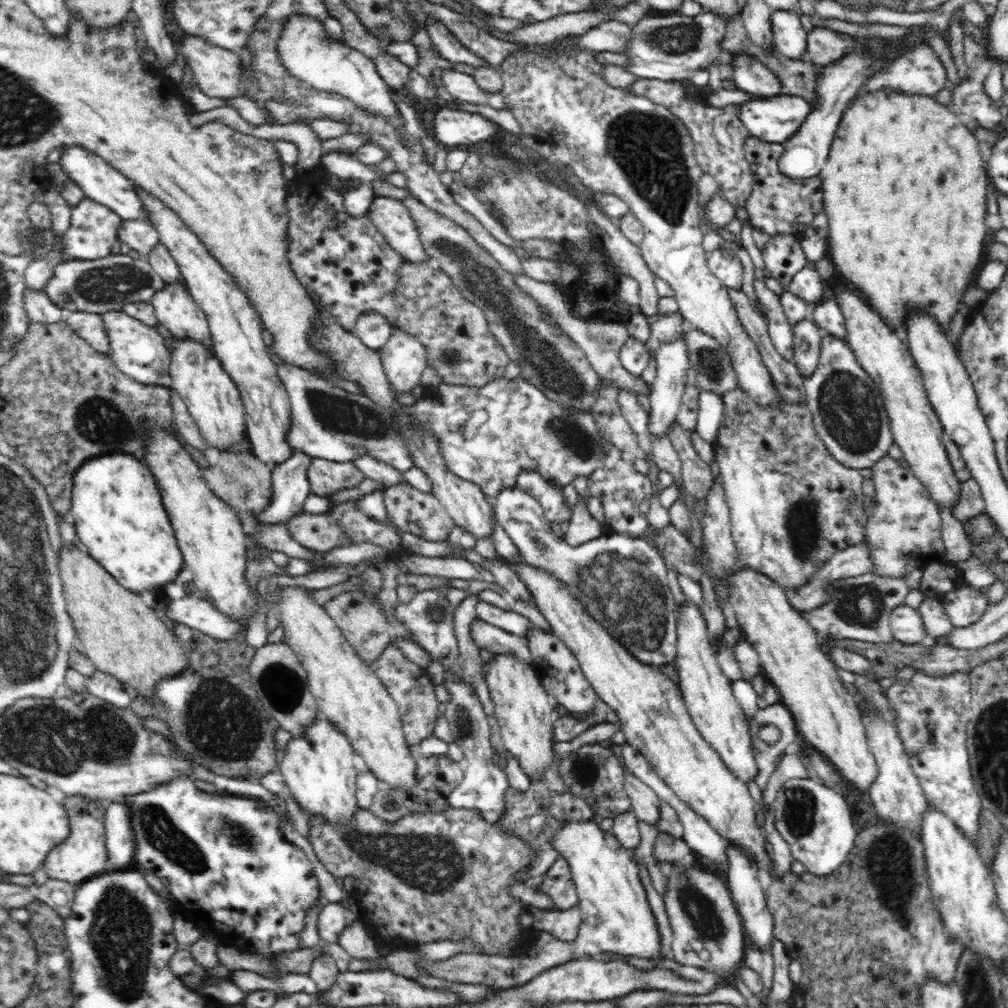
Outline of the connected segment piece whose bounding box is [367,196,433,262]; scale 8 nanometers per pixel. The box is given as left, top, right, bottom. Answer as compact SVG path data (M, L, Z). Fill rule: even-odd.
M376 196L367 212L386 243L402 257L412 262L433 262L420 241L412 213L401 200Z

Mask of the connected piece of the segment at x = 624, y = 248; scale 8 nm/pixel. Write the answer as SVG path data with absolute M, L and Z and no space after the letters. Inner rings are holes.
M583 201L582 203L584 203L584 207L586 207L586 211L588 211L588 221L590 221L588 226L590 226L592 234L600 237L602 244L604 244L606 250L608 250L609 263L617 272L631 276L634 280L638 281L639 297L641 298L639 307L641 308L641 312L647 316L650 314L656 314L659 309L658 300L661 296L658 294L654 284L654 274L647 267L646 261L641 255L641 248L639 245L632 244L632 242L630 242L620 230L617 221L612 220L605 215L598 206L588 201Z

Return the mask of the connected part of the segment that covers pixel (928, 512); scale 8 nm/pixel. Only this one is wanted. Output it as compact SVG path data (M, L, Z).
M886 454L875 463L871 477L875 485L874 510L872 516L867 518L864 530L864 541L870 545L872 555L870 572L902 579L905 574L922 570L934 561L943 559L946 564L938 505L903 462Z

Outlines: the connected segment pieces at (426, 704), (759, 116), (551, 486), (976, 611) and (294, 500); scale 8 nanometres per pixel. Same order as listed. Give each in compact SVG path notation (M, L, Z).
M394 644L388 645L382 651L382 654L368 665L399 706L406 744L414 746L420 744L425 738L432 736L439 714L438 704L440 699L434 694L434 685L426 670L410 661Z
M776 95L750 99L739 105L739 117L751 137L784 143L800 130L811 104L800 96Z
M532 470L520 472L515 487L526 491L540 503L544 516L549 522L558 522L566 527L571 515L571 508L565 504L562 488L553 482L546 481L540 474Z
M966 585L944 594L940 603L950 616L953 627L965 627L980 622L990 600L978 588Z
M294 452L281 463L272 466L271 499L262 512L254 516L257 526L285 524L302 511L311 493L308 481L311 456Z

